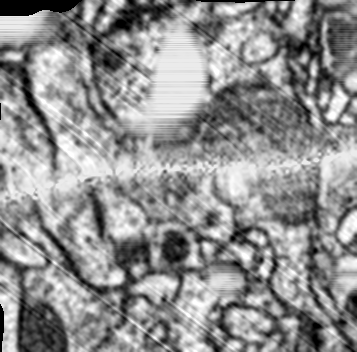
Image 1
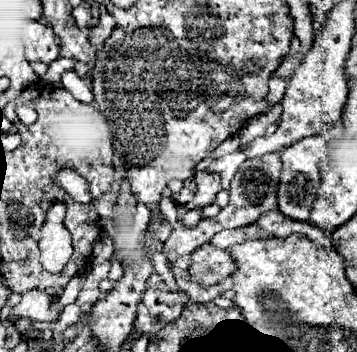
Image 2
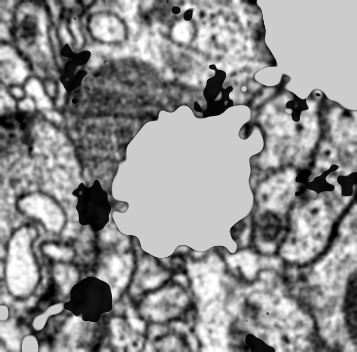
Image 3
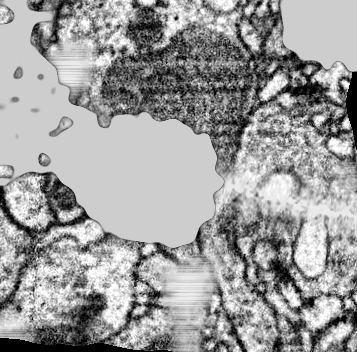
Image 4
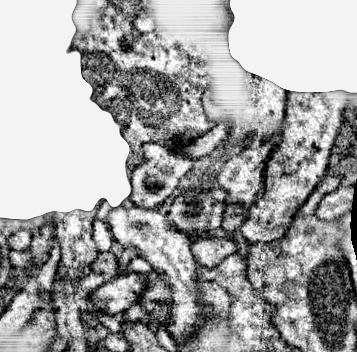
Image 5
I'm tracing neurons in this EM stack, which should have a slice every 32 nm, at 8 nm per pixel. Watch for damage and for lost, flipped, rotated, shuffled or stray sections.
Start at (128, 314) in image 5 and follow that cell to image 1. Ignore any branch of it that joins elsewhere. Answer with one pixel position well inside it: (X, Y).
(234, 345)

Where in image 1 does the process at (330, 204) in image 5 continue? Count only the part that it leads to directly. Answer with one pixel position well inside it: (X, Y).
(19, 250)

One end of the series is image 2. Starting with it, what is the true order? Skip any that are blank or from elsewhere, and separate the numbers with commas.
2, 4, 3, 1, 5

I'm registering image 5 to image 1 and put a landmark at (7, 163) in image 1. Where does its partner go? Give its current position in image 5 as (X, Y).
(331, 111)

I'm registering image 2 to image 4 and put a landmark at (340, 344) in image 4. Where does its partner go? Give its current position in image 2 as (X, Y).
(24, 337)

